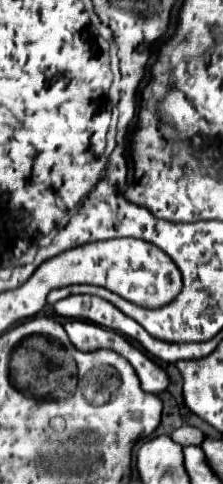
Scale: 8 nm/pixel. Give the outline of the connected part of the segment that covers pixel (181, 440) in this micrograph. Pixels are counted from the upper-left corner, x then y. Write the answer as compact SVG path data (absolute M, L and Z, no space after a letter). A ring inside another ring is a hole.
M181 426L171 436L181 446L201 446L201 442L205 440L205 434L193 426Z

